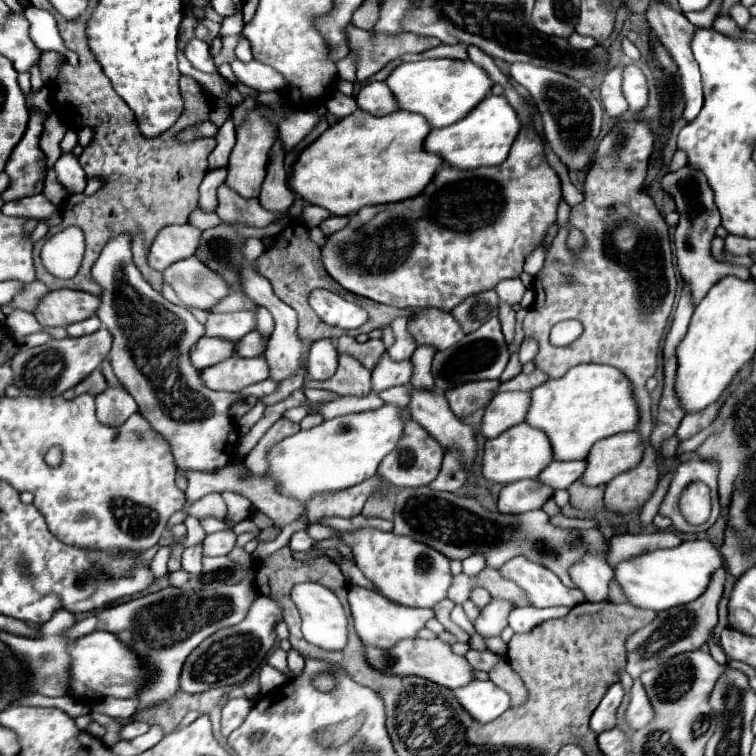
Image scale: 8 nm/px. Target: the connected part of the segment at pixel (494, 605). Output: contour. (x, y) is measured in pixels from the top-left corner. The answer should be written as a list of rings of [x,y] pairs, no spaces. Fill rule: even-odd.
[[[491,598],[491,602],[481,610],[479,618],[475,620],[475,628],[483,636],[499,636],[501,630],[507,626],[507,616],[513,610],[513,602]]]

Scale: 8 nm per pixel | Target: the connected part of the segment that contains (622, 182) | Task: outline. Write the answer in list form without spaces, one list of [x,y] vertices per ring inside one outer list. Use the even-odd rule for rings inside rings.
[[[617,122],[605,136],[587,170],[585,200],[571,206],[569,226],[583,232],[585,248],[573,254],[567,248],[567,230],[559,228],[547,252],[545,266],[535,276],[535,302],[523,320],[525,338],[533,338],[539,344],[539,354],[533,358],[533,364],[537,362],[535,368],[547,374],[547,378],[561,378],[577,364],[595,362],[621,368],[633,384],[641,410],[637,432],[647,446],[637,468],[619,474],[607,484],[605,506],[617,514],[641,508],[653,496],[659,480],[655,452],[649,444],[653,420],[651,396],[645,382],[657,370],[659,342],[673,308],[677,280],[671,262],[669,228],[653,200],[643,192],[653,150],[653,134],[645,122]],[[569,318],[583,324],[583,334],[569,346],[551,346],[549,332],[553,324]]]

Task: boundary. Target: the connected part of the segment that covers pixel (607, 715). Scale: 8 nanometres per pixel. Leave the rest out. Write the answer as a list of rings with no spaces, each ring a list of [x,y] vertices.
[[[613,682],[607,688],[603,700],[599,702],[599,706],[595,708],[595,712],[591,716],[591,730],[595,734],[601,734],[603,730],[609,730],[609,728],[615,726],[615,722],[617,722],[617,708],[619,708],[619,704],[623,700],[623,694],[625,692],[623,692],[621,682]]]

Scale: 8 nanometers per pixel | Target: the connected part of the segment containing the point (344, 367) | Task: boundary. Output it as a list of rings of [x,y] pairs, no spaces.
[[[337,352],[339,356],[339,368],[333,378],[325,382],[313,382],[305,380],[305,386],[309,388],[323,388],[331,390],[335,394],[353,394],[353,396],[365,396],[371,390],[371,372],[353,356],[347,356],[343,352]]]

